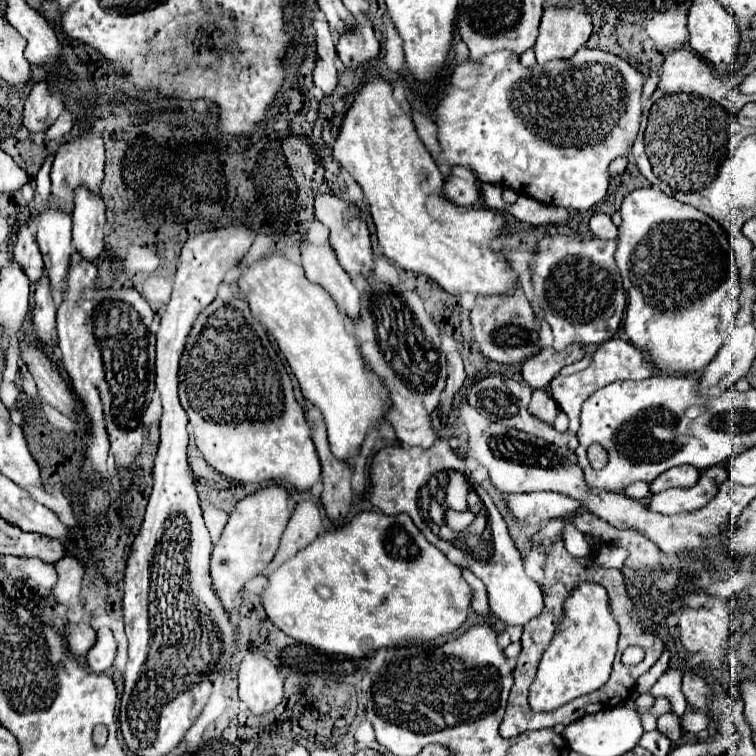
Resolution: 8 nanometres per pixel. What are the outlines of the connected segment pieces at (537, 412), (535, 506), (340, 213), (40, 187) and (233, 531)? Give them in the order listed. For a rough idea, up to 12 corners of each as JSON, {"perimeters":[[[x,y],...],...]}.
{"perimeters":[[[535,390],[533,416],[553,424],[559,412],[555,400],[545,390]],[[557,492],[507,494],[519,522],[567,518],[580,502]],[[315,196],[315,216],[351,276],[373,270],[361,210],[341,196]],[[47,154],[35,182],[39,208],[49,200],[51,178],[49,170],[53,154]],[[271,484],[231,512],[211,556],[213,588],[233,596],[273,560],[291,518]]]}

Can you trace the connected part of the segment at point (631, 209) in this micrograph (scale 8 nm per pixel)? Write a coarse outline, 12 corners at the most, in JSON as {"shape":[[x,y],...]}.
{"shape":[[637,188],[615,260],[625,334],[667,374],[739,312],[719,222]]}

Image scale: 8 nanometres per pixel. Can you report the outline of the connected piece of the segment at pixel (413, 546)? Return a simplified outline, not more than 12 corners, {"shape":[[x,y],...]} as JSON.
{"shape":[[359,512],[265,574],[267,618],[347,658],[471,604],[407,514]]}

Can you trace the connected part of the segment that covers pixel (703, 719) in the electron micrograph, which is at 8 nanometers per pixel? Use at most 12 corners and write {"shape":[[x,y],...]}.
{"shape":[[686,712],[681,716],[684,730],[696,735],[707,728],[703,713]]}

